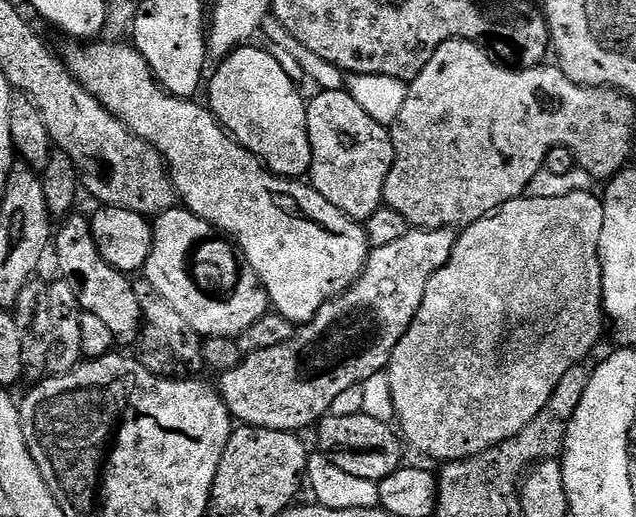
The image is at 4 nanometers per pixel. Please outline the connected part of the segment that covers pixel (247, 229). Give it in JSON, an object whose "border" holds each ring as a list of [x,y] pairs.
{"border":[[[83,41],[71,45],[65,54],[69,73],[113,117],[117,117],[141,141],[153,145],[167,164],[167,174],[175,186],[182,206],[197,217],[209,221],[230,238],[240,256],[253,269],[267,291],[270,306],[294,325],[310,321],[323,303],[340,295],[363,271],[369,254],[367,232],[356,220],[350,219],[337,205],[329,205],[321,193],[303,181],[274,175],[257,156],[235,142],[202,102],[179,98],[164,91],[142,53],[123,41]]]}

